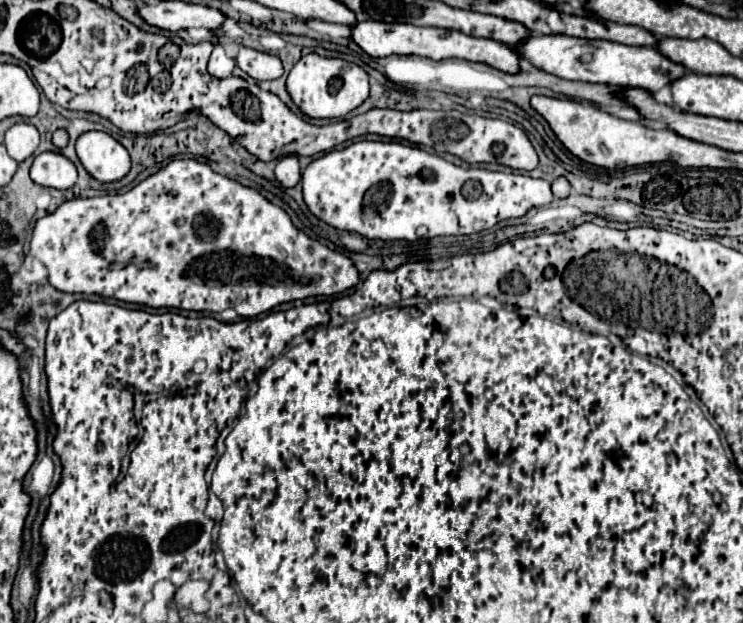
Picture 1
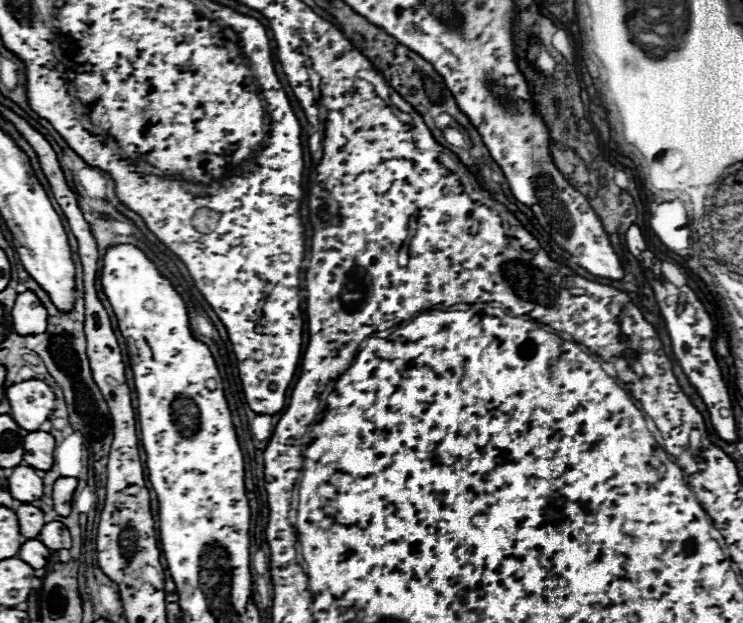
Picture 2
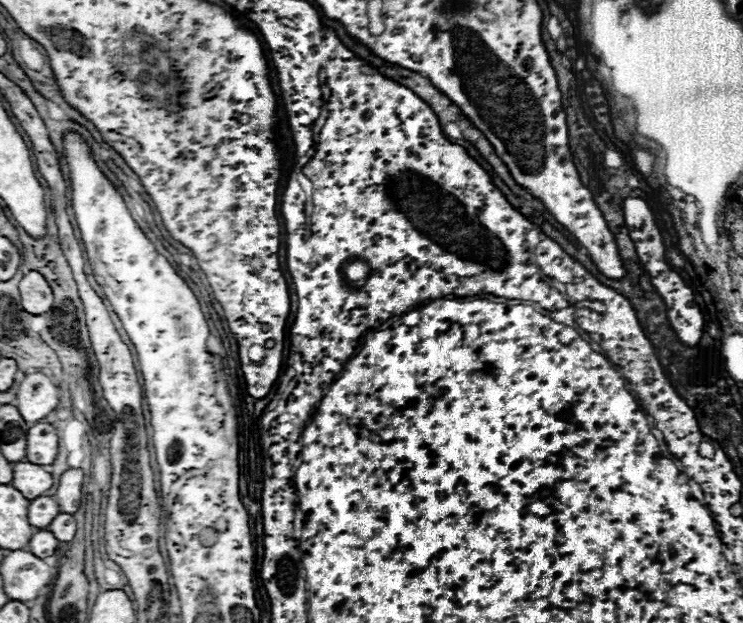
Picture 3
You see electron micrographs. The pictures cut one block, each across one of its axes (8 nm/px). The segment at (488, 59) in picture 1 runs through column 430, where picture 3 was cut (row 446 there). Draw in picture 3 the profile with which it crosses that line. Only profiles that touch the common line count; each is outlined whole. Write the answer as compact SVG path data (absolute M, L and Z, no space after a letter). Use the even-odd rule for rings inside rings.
M38 422L28 430L26 458L32 464L52 464L58 456L58 434L50 422Z

